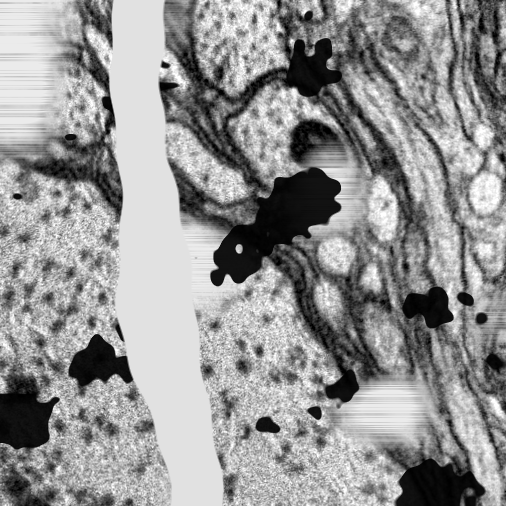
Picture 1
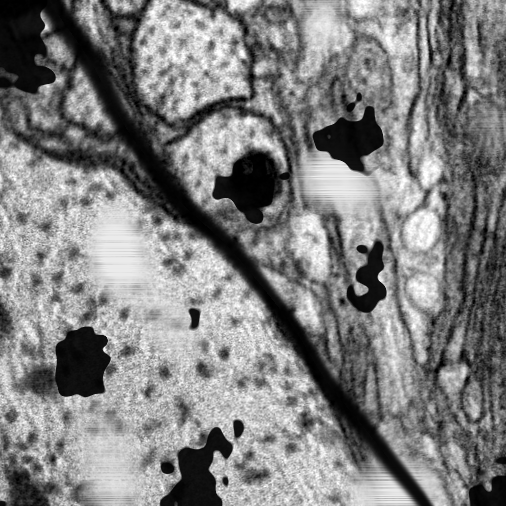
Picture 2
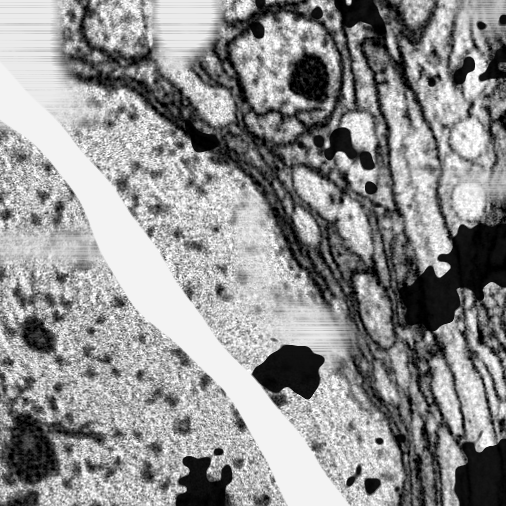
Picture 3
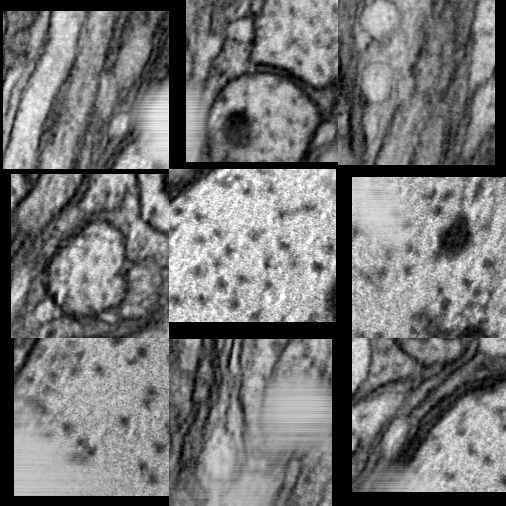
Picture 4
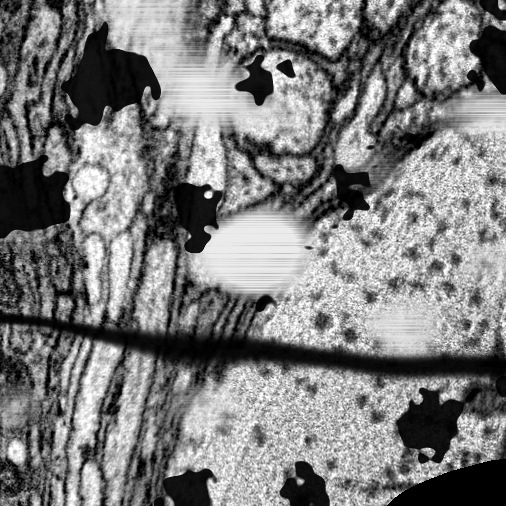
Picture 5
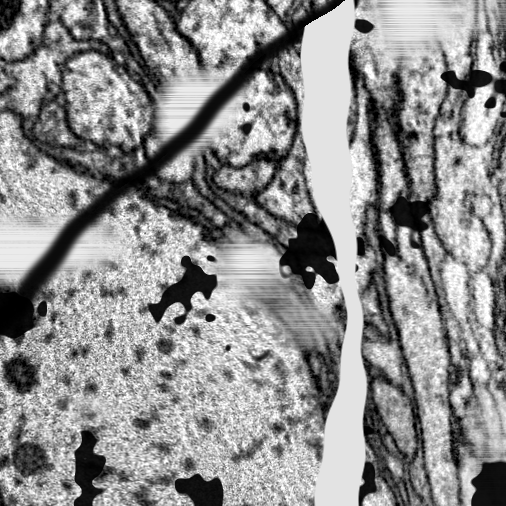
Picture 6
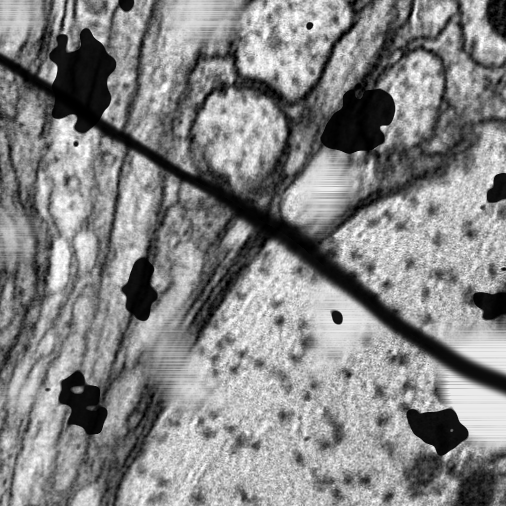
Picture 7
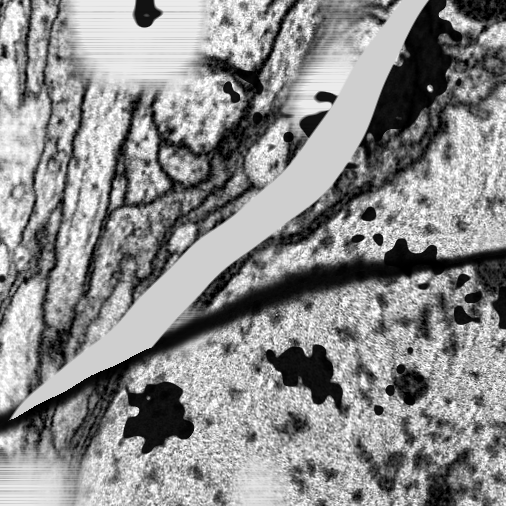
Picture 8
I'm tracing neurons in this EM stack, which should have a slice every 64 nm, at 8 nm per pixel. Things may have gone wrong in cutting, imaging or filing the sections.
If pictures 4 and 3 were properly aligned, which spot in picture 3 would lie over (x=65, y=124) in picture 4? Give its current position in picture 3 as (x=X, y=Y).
(x=439, y=400)

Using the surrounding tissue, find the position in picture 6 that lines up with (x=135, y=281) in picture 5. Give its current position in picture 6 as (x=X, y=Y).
(x=440, y=302)

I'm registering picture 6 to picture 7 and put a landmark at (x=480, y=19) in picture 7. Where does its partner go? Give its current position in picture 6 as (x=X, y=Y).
(x=25, y=13)

